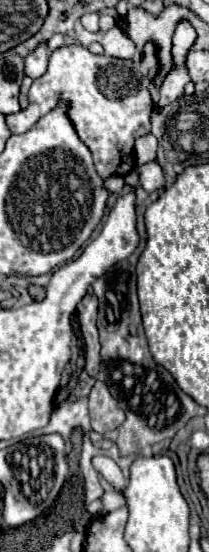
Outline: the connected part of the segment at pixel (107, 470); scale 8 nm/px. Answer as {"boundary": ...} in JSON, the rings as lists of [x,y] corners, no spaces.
{"boundary":[[[97,456],[97,458],[93,458],[93,466],[103,474],[103,478],[105,478],[119,494],[123,494],[123,488],[125,488],[127,482],[125,482],[125,478],[123,478],[119,466],[117,466],[111,458]]]}

